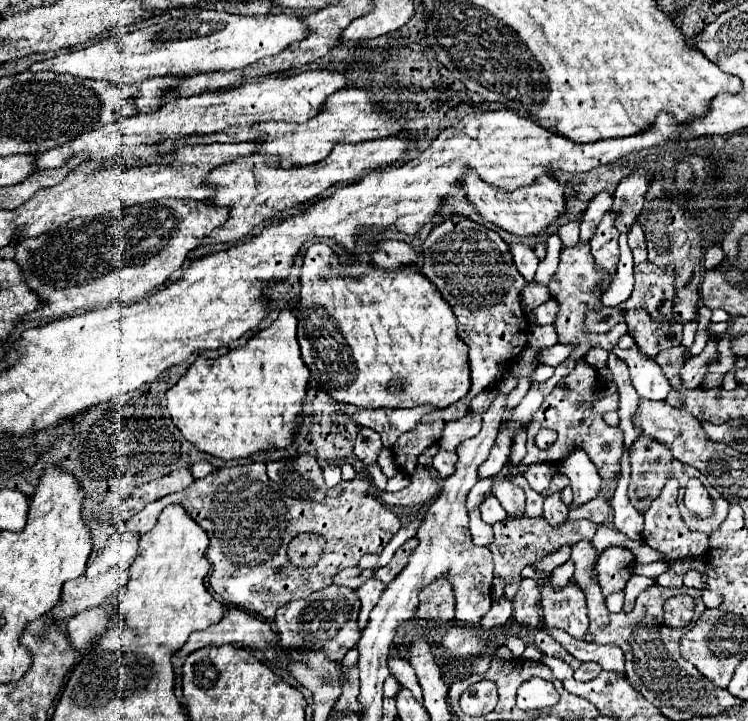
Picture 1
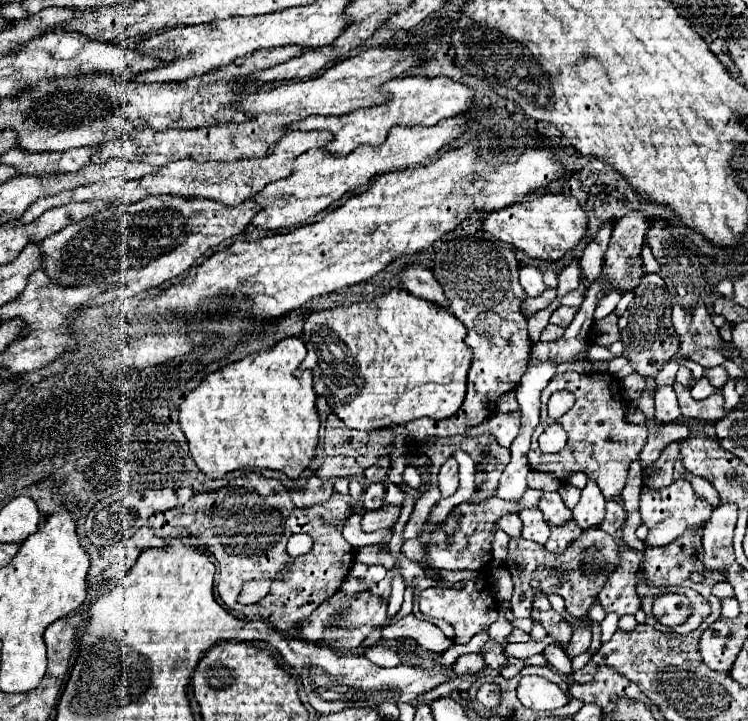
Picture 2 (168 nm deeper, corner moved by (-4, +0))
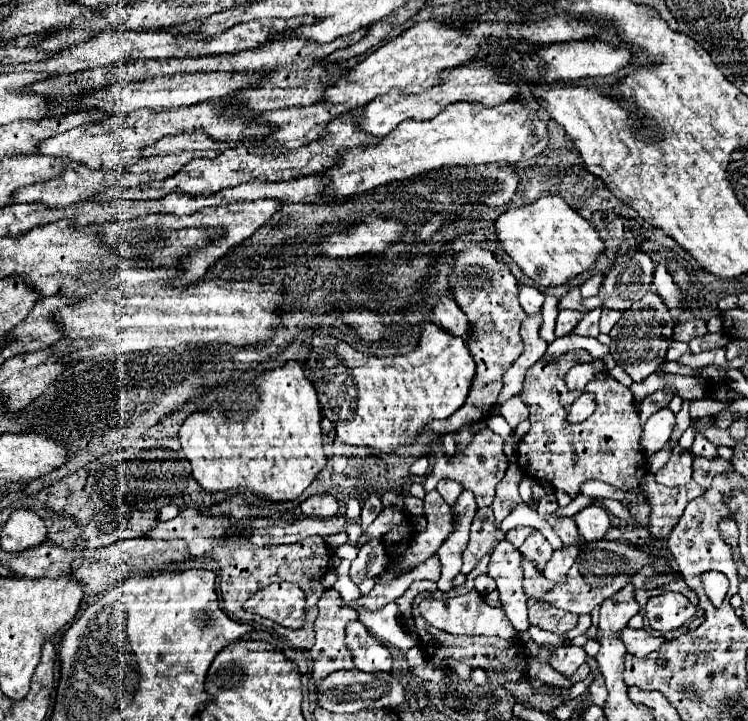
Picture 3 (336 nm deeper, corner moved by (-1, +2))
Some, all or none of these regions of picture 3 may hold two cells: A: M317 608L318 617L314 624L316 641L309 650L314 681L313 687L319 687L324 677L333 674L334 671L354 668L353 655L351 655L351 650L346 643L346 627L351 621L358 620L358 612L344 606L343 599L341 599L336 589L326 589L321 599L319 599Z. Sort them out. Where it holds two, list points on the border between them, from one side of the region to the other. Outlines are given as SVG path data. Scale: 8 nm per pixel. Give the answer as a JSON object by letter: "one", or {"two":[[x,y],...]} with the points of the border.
{"A":"one"}

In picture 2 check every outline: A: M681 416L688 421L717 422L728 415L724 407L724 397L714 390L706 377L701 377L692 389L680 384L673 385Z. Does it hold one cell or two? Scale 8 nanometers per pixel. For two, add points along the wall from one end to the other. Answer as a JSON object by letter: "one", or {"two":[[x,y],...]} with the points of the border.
{"A":{"two":[[691,389],[690,394],[697,399],[710,396],[715,390]]}}

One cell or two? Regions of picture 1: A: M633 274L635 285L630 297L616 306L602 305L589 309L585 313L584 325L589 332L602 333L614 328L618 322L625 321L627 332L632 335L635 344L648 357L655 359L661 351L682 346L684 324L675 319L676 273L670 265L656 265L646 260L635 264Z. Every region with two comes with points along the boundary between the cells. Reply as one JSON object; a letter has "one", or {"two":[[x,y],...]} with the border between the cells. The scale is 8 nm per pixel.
{"A":"one"}

